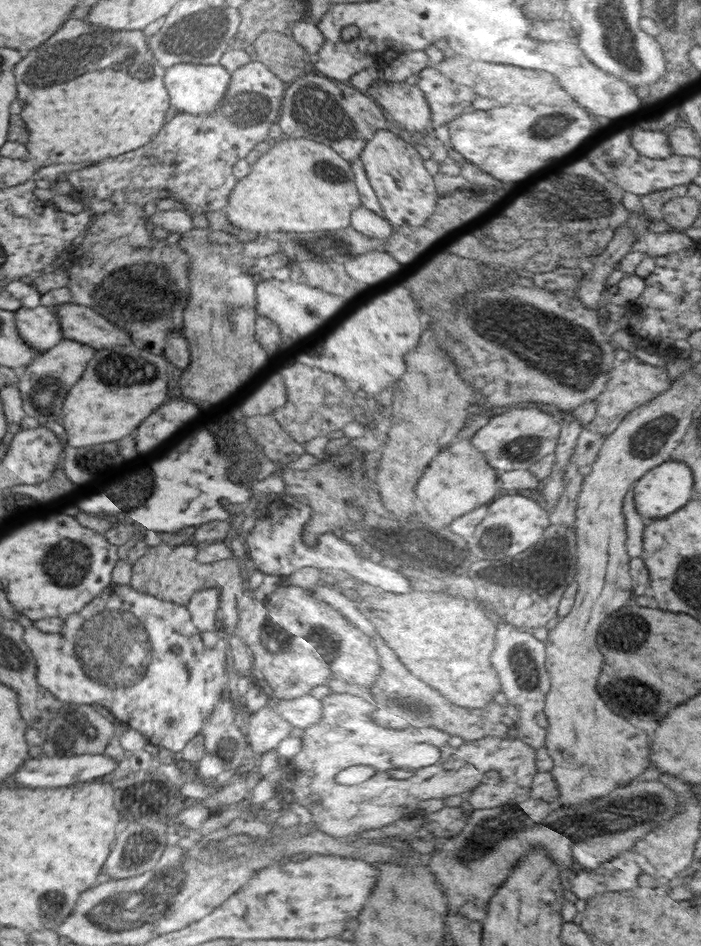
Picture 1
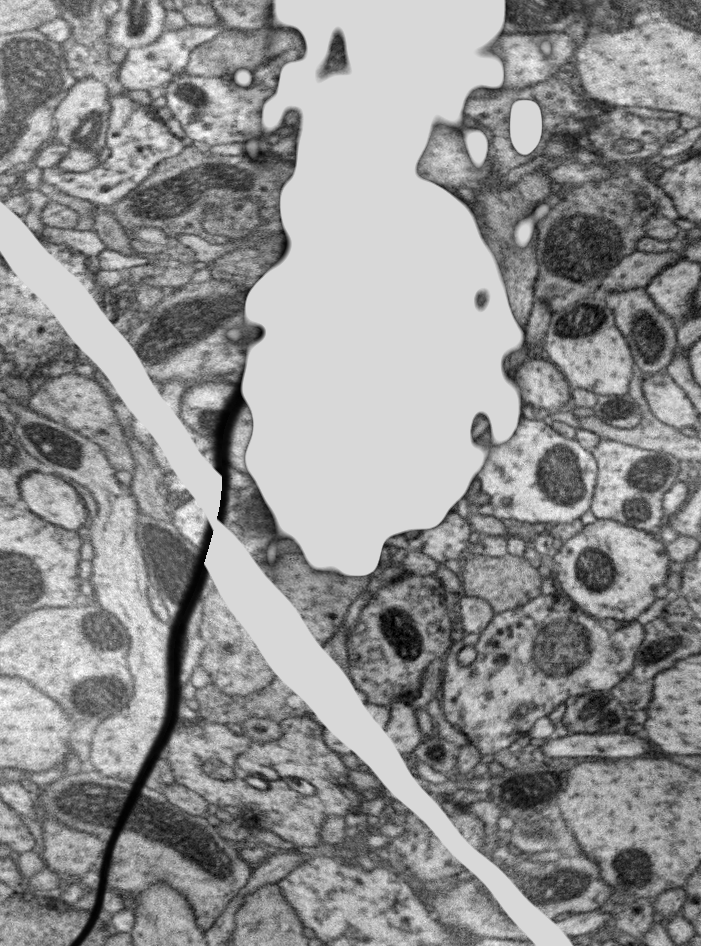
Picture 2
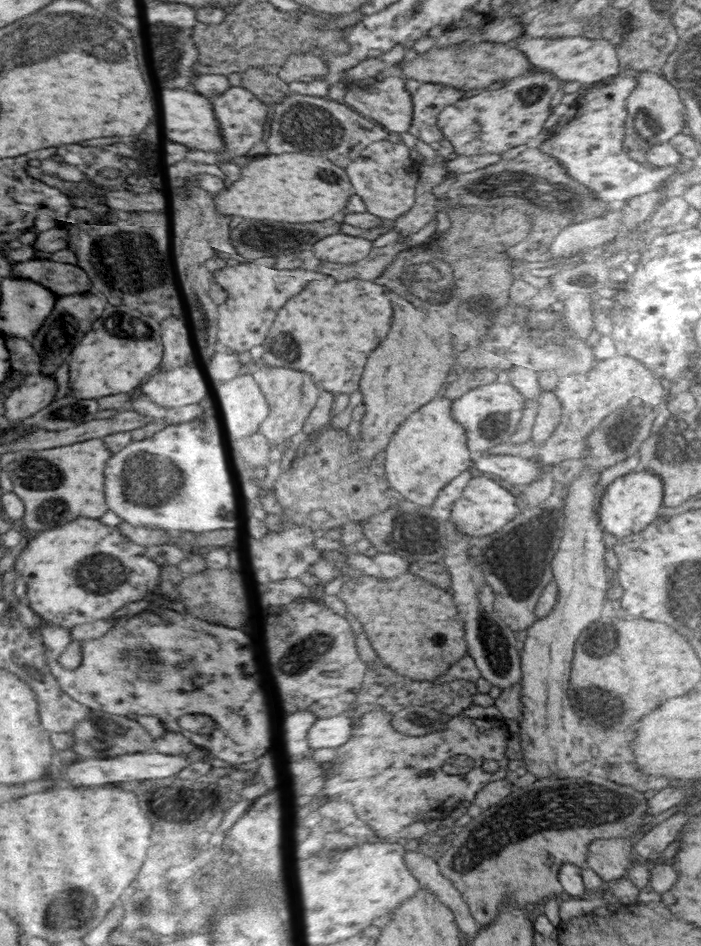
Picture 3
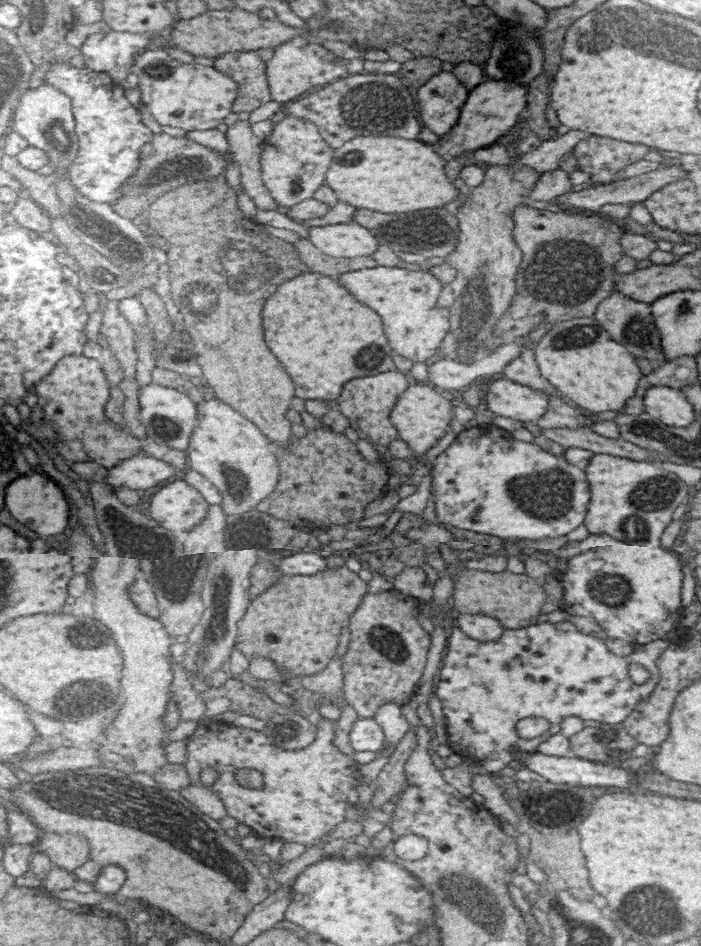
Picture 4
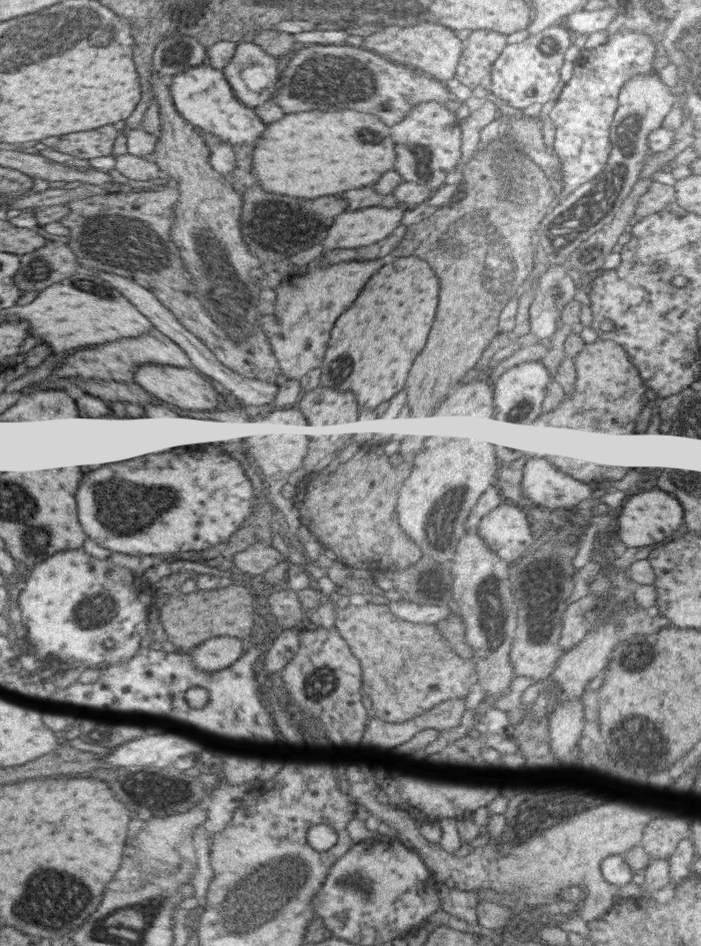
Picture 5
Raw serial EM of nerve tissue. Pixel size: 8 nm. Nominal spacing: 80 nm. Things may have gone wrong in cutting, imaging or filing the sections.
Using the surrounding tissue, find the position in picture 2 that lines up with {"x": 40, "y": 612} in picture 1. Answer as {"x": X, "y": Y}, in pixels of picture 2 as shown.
{"x": 629, "y": 613}

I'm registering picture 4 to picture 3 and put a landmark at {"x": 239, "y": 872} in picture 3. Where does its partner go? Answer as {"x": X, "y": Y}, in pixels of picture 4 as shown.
{"x": 496, "y": 879}

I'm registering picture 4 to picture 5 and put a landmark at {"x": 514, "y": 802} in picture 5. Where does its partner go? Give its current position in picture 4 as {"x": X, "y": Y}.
{"x": 206, "y": 821}

